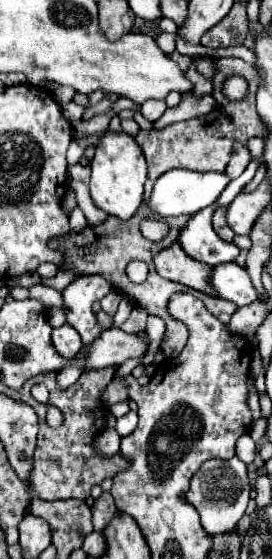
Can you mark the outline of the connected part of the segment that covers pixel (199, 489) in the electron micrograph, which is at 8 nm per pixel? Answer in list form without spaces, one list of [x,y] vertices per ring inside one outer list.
[[[234,456],[230,460],[220,460],[212,458],[206,460],[200,470],[194,474],[190,490],[188,490],[188,500],[190,504],[196,506],[204,530],[214,536],[214,534],[226,534],[232,532],[238,524],[238,520],[244,516],[248,500],[250,500],[250,480],[248,480],[248,470],[246,464]]]

